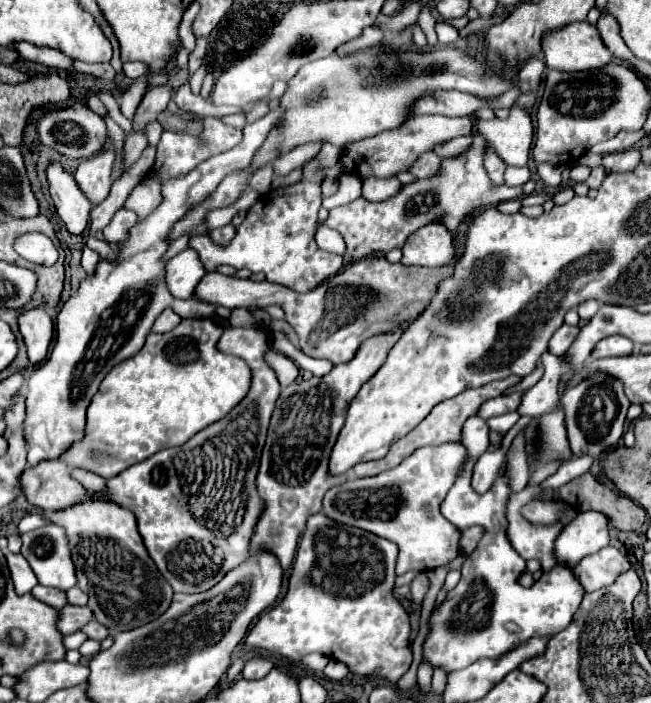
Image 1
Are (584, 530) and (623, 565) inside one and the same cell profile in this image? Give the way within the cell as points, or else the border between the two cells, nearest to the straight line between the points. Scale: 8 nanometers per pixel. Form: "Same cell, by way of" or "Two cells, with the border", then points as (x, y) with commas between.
Two cells, with the border (571, 568), (575, 567), (575, 564), (578, 564), (588, 555), (600, 551), (600, 549), (607, 547), (610, 543)

